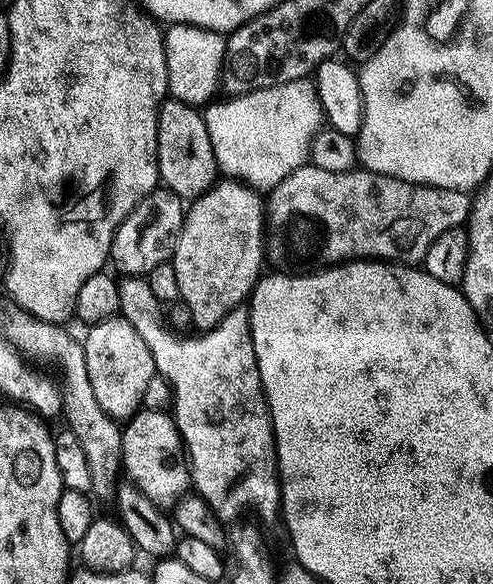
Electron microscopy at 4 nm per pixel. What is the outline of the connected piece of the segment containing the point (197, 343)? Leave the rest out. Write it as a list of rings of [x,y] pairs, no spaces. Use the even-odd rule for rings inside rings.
[[[248,305],[236,306],[213,330],[206,330],[201,338],[193,338],[184,344],[183,352],[189,357],[179,362],[161,362],[156,373],[166,378],[172,387],[171,413],[177,430],[185,444],[191,463],[191,486],[212,504],[221,503],[225,494],[237,483],[246,468],[258,459],[264,459],[273,446],[273,427],[265,389],[259,376],[259,364],[255,356],[253,328],[249,323]]]

